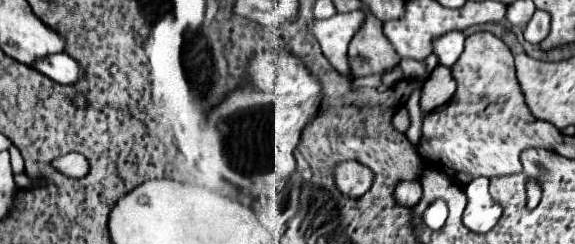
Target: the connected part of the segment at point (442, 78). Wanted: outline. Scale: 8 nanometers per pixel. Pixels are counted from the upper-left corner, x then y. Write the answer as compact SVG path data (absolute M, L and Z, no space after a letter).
M437 65L423 85L421 95L423 113L431 113L437 107L445 105L453 97L453 93L455 93L455 79L451 77L451 69Z

